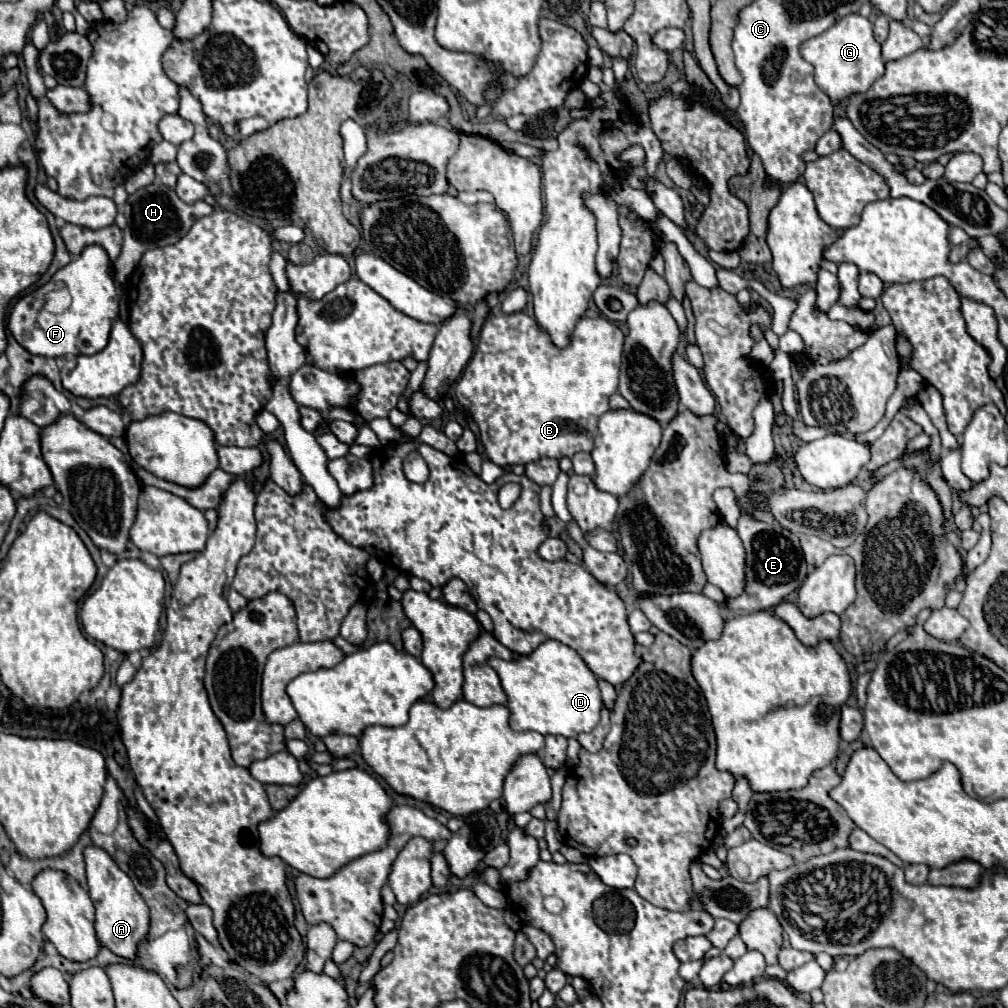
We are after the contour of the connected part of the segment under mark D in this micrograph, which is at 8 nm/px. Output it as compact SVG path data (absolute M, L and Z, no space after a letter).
M547 640L531 654L517 656L513 662L491 658L489 664L499 674L503 690L509 696L509 724L513 730L575 738L581 732L591 732L599 724L603 708L599 682L573 648L557 640Z

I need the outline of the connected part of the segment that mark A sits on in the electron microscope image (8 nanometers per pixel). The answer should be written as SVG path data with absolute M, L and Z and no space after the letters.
M87 846L85 856L85 874L89 896L95 906L95 932L101 944L105 944L117 956L135 960L137 944L145 938L149 930L149 906L135 890L131 878L113 862L113 858L99 846Z

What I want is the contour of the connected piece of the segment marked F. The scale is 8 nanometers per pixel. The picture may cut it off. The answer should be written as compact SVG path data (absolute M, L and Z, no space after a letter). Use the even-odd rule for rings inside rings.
M87 246L77 258L67 266L57 270L57 274L35 292L17 300L9 314L9 330L15 340L31 354L37 356L79 356L97 354L105 348L111 332L111 324L119 312L117 288L111 274L111 260L101 246ZM67 288L73 302L63 314L51 314L45 310L45 296L51 290Z

